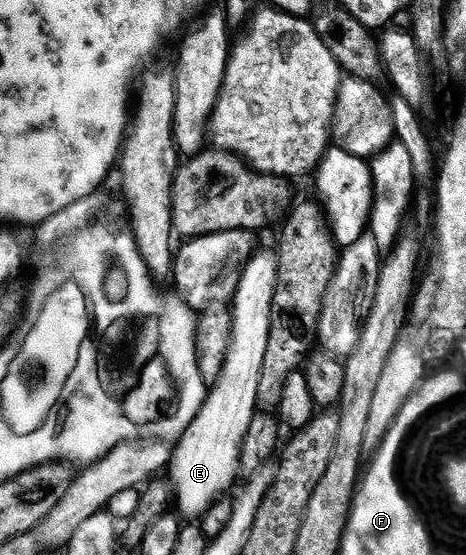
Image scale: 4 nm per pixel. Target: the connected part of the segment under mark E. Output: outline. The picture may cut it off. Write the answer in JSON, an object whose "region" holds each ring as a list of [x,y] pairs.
{"region":[[[271,253],[254,255],[242,269],[239,285],[231,304],[232,327],[229,354],[226,355],[225,366],[222,367],[218,381],[208,391],[202,409],[182,433],[173,450],[171,458],[171,476],[169,475],[174,497],[177,499],[178,511],[184,517],[202,517],[203,511],[218,499],[239,476],[240,447],[249,423],[258,409],[257,385],[260,382],[261,365],[265,360],[265,349],[268,346],[268,332],[271,329],[272,298],[275,294],[276,270],[278,259]]]}

